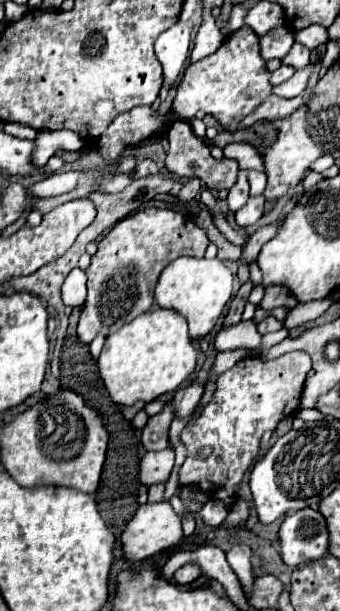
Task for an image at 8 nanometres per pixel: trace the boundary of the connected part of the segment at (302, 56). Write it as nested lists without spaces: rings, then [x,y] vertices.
[[[296,42],[290,52],[282,58],[282,64],[286,66],[292,66],[294,70],[302,70],[304,66],[310,64],[310,50],[306,46],[302,46],[300,42]]]

